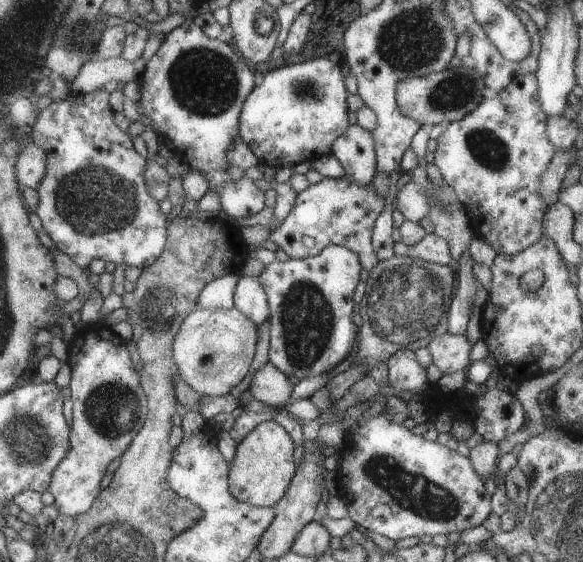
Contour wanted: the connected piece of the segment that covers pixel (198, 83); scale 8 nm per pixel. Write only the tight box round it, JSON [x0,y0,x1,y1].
[139,22,265,222]

